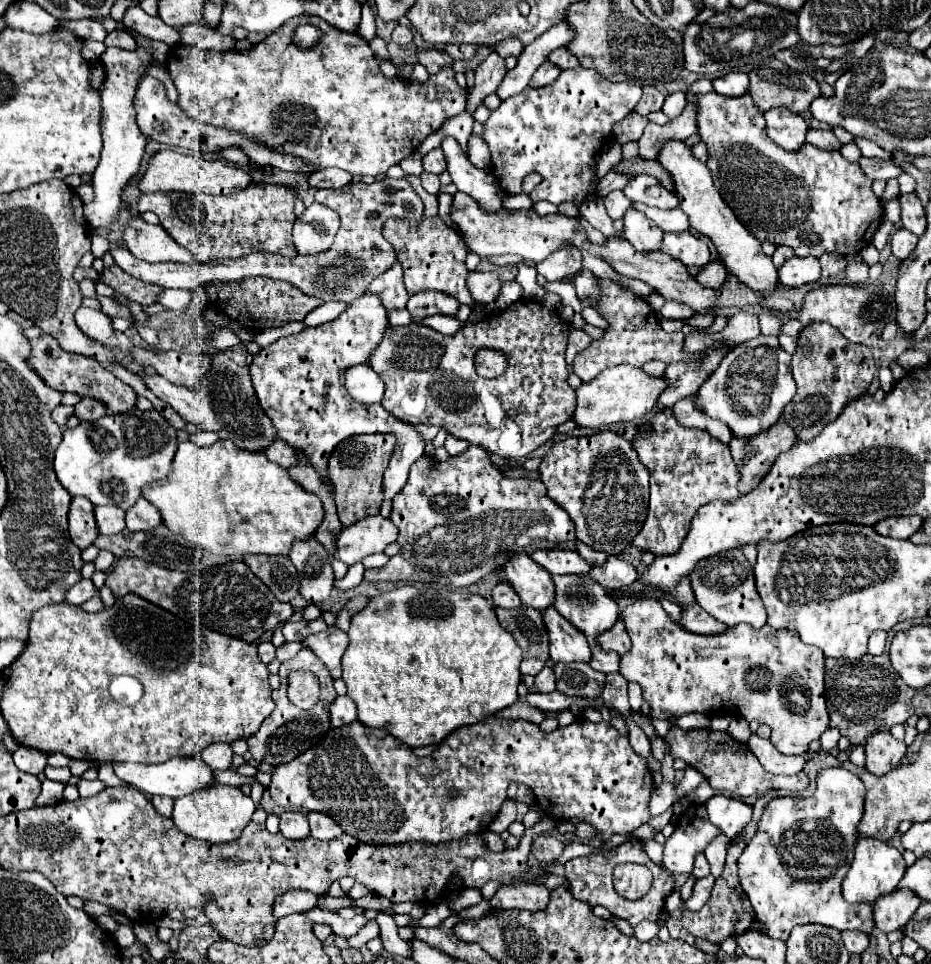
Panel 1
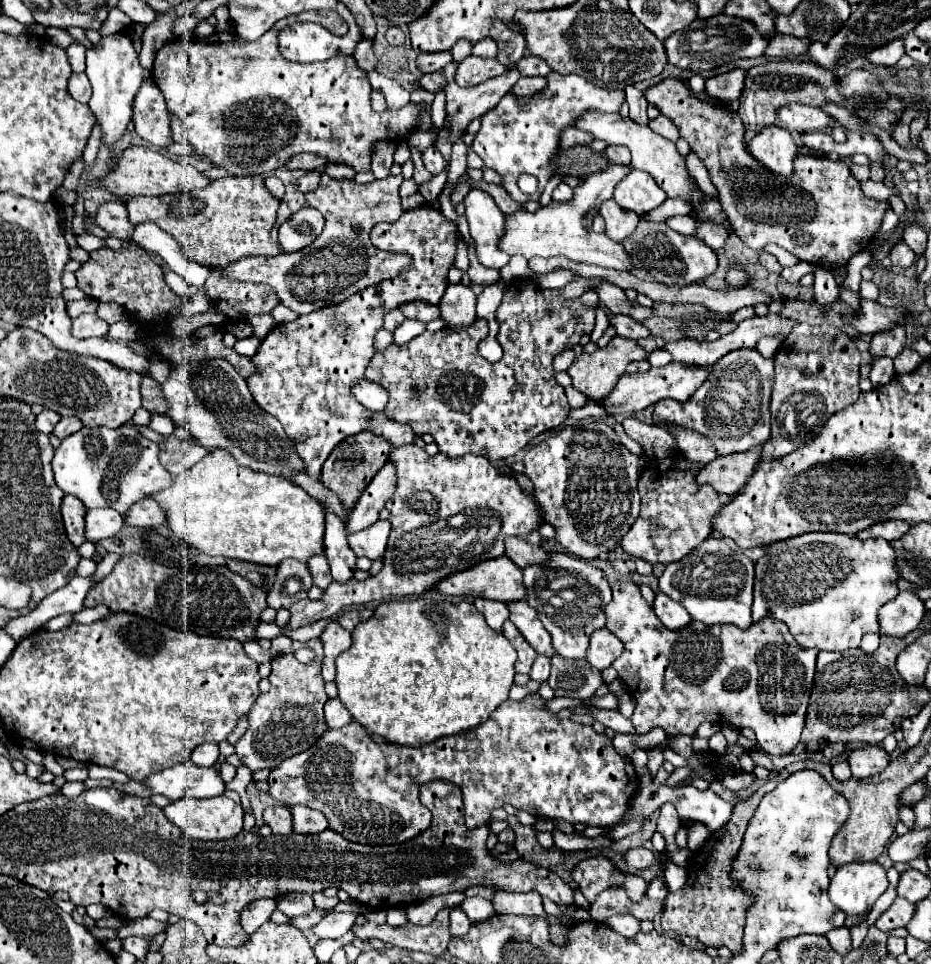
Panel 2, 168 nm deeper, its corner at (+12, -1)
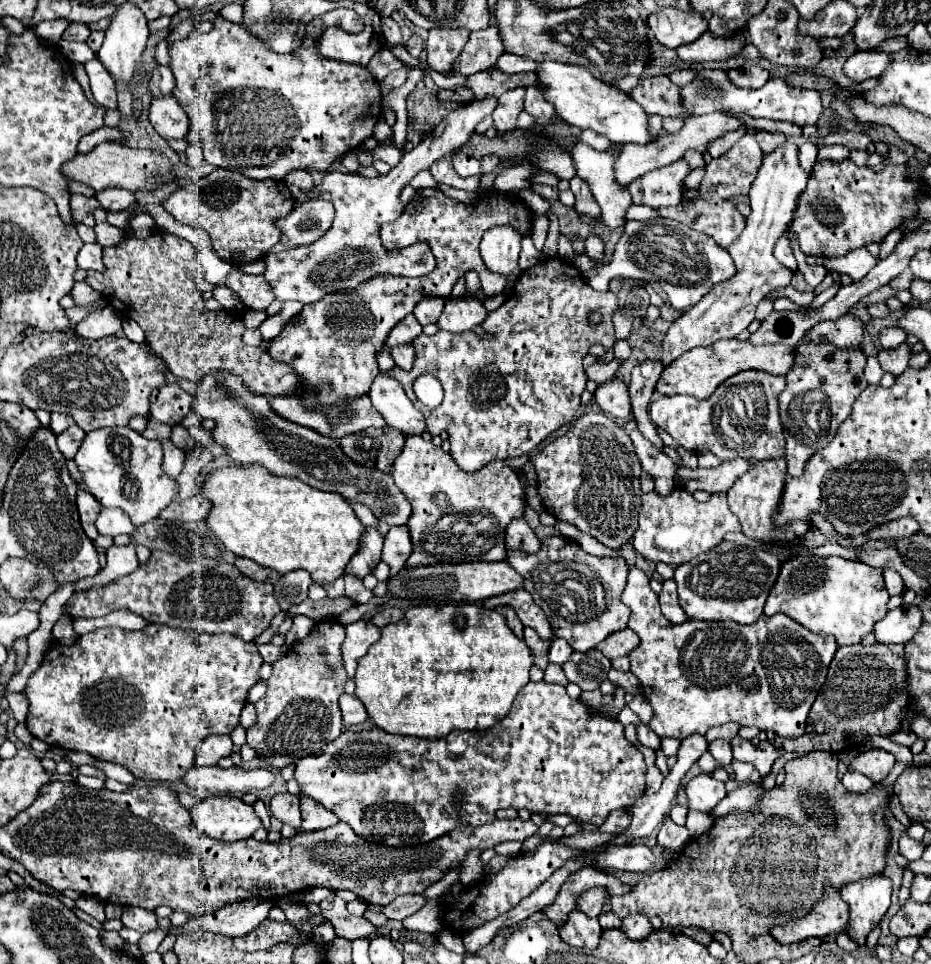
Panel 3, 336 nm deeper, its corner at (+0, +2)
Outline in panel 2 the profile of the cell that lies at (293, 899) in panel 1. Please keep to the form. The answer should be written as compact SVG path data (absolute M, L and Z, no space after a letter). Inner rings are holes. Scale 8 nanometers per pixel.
M257 899L255 903L251 903L249 907L245 907L239 913L239 925L241 929L251 935L253 931L257 931L265 921L269 921L273 909L277 909L275 899Z

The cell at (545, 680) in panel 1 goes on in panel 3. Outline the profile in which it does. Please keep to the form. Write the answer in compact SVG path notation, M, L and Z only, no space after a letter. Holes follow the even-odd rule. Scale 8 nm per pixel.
M555 638L553 644L551 644L551 648L549 648L549 662L563 666L569 660L571 652L573 652L571 646L563 638Z

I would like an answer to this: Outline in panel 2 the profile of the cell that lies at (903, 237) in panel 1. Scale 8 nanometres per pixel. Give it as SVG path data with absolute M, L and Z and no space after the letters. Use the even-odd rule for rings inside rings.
M897 243L897 245L893 245L893 251L891 251L891 263L907 269L915 263L915 253L905 243Z

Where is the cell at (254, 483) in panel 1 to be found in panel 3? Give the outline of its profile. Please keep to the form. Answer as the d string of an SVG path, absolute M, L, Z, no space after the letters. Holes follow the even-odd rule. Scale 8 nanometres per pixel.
M261 464L219 468L203 480L199 494L207 496L207 500L213 502L213 508L207 514L207 528L215 534L215 538L223 542L229 552L249 558L265 568L277 570L279 574L303 568L317 584L333 582L345 572L345 564L357 552L359 538L363 534L363 524L355 518L351 506L343 500L343 496L311 488L297 478L273 476Z

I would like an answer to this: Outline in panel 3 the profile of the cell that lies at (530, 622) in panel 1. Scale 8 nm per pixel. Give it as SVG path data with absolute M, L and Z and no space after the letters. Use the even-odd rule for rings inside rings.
M525 628L523 634L525 634L525 636L523 636L525 644L527 644L527 646L531 648L531 652L535 654L535 666L539 666L541 670L545 670L547 664L549 664L549 660L547 660L547 650L549 650L549 644L551 644L551 642L539 638L537 632L531 630L531 628Z

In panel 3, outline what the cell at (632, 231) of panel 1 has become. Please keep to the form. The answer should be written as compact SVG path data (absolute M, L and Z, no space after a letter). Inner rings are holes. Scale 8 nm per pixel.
M575 144L571 150L577 174L587 180L591 192L601 206L601 218L611 230L625 226L627 210L633 204L631 194L615 182L613 164L615 158L609 152L595 152L585 144Z

